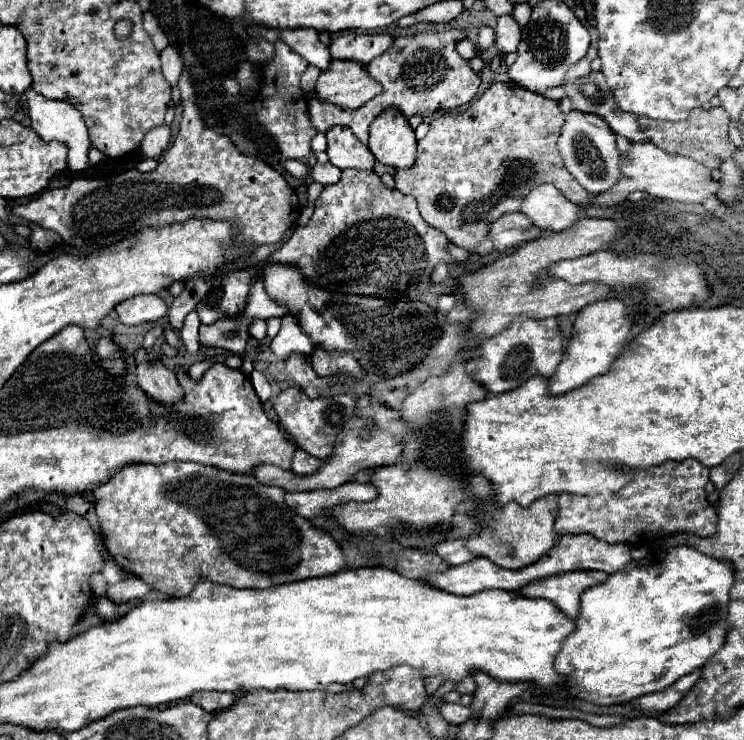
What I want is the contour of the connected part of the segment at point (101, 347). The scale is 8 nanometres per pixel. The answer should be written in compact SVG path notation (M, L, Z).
M102 338L94 350L100 358L116 358L116 354L120 354L120 350L112 338Z

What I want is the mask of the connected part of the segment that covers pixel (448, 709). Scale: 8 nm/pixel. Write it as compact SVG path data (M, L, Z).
M442 702L440 708L438 708L440 716L450 722L450 724L464 724L468 718L470 718L470 708L468 706L460 706L460 704L448 704L448 702Z

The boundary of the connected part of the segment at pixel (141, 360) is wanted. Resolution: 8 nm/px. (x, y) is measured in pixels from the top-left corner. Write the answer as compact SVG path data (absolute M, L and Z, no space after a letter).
M138 348L134 360L138 384L150 398L162 400L164 404L172 404L182 398L176 374L168 370L160 360L150 360L146 348Z

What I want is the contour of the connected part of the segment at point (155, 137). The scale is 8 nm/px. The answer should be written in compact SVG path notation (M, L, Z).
M168 124L154 126L142 140L142 152L148 158L160 158L162 152L168 148L168 142L170 142L170 126Z

